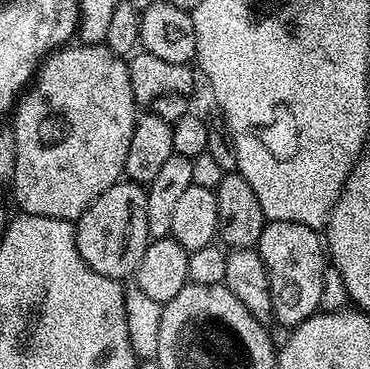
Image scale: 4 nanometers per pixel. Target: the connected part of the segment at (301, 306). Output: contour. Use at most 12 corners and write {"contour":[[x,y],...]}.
{"contour":[[268,221],[255,245],[273,320],[322,307],[327,244],[303,222]]}

